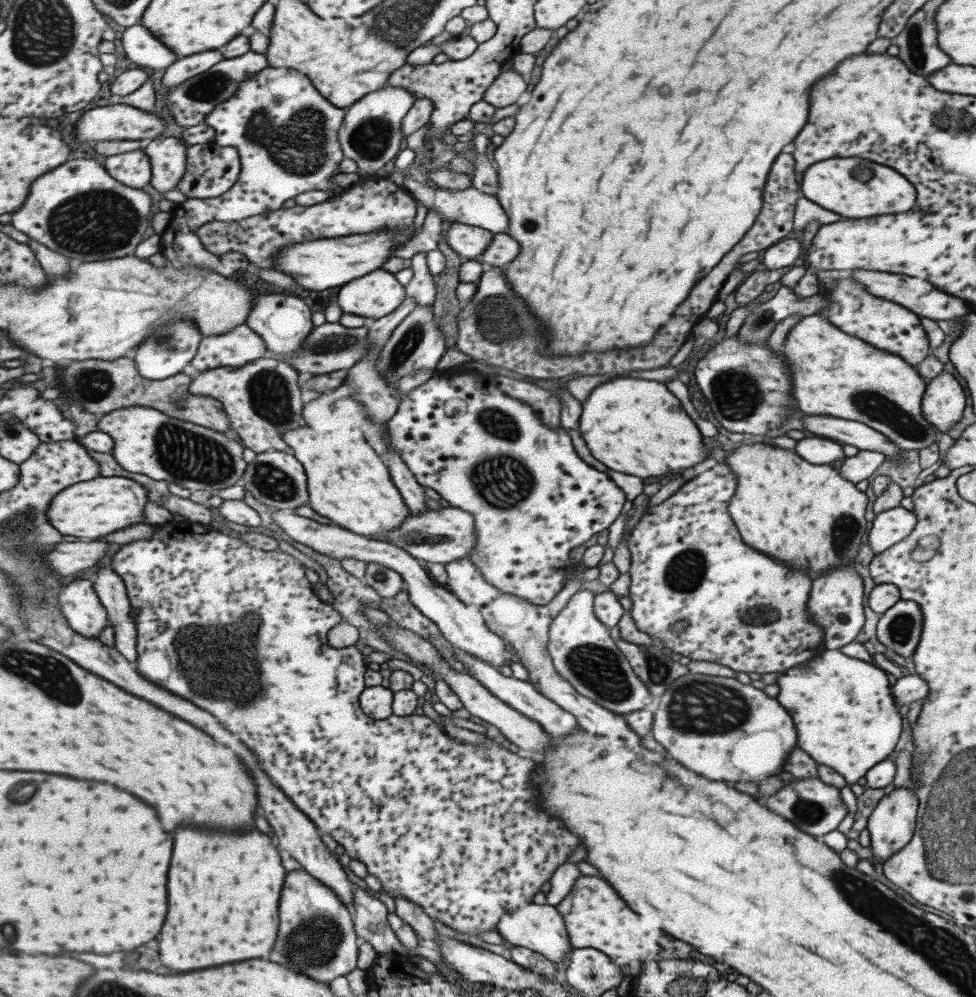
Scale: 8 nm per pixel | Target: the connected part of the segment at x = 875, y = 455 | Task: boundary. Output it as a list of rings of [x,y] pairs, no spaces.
[[[858,450],[854,456],[844,457],[844,461],[837,471],[841,477],[853,482],[869,478],[885,459],[883,452],[875,450]]]

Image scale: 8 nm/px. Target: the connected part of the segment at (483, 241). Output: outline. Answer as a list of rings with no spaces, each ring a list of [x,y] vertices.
[[[453,222],[445,230],[445,242],[461,260],[479,259],[493,235],[477,226]]]

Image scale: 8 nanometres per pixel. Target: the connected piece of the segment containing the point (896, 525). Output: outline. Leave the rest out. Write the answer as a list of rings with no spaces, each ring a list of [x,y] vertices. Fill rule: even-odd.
[[[901,506],[875,515],[867,537],[871,552],[874,555],[879,554],[893,544],[901,542],[903,538],[907,538],[913,531],[915,522],[917,522],[915,514]]]

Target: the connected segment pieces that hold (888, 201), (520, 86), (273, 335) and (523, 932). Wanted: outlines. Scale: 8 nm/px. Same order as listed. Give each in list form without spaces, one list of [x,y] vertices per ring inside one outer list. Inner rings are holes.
[[[829,158],[806,167],[801,176],[801,194],[807,200],[843,218],[867,218],[891,212],[907,212],[915,202],[916,190],[899,172],[865,158]]]
[[[511,69],[501,71],[487,89],[483,91],[483,100],[493,108],[503,108],[516,102],[517,97],[526,88],[527,79]]]
[[[285,292],[278,294],[259,294],[255,298],[253,308],[249,306],[249,316],[245,320],[245,325],[259,335],[264,342],[267,352],[275,352],[279,356],[295,356],[301,348],[303,338],[309,336],[313,330],[310,319],[309,307],[297,297],[293,297]]]
[[[532,903],[517,908],[514,912],[501,916],[496,932],[501,935],[506,946],[513,945],[528,948],[555,964],[561,964],[563,958],[573,949],[571,943],[569,943],[561,914],[554,906],[538,906]]]

